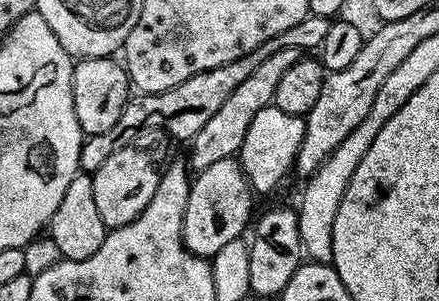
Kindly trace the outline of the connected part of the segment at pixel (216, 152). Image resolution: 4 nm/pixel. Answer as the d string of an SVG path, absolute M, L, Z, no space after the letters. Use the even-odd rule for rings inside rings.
M280 48L280 52L268 56L268 60L264 60L264 64L260 64L260 68L256 68L252 76L248 76L248 80L238 85L236 92L232 92L232 96L228 96L228 100L224 100L223 106L216 111L216 116L212 116L212 120L208 120L208 124L204 124L204 128L200 128L200 132L196 132L196 136L189 143L188 166L191 171L203 170L220 160L237 155L239 148L244 144L244 132L248 132L248 124L252 124L260 108L273 103L281 76L296 64L299 58L300 51L296 48Z

